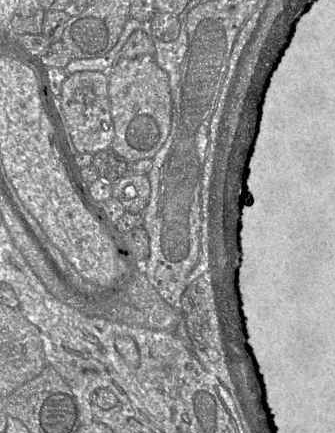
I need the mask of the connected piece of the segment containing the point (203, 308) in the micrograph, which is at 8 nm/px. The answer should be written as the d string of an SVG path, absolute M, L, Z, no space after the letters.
M210 272L203 273L187 287L182 296L182 307L187 332L192 342L192 352L203 368L210 374L216 376L222 385L228 390L234 400L239 416L243 415L239 400L225 365L225 356L214 304Z

